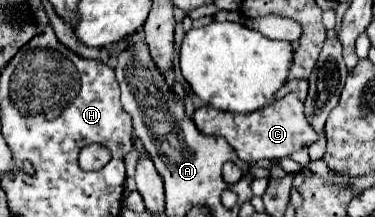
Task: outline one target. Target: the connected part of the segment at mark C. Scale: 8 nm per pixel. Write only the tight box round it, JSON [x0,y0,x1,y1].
[192,93,318,163]

